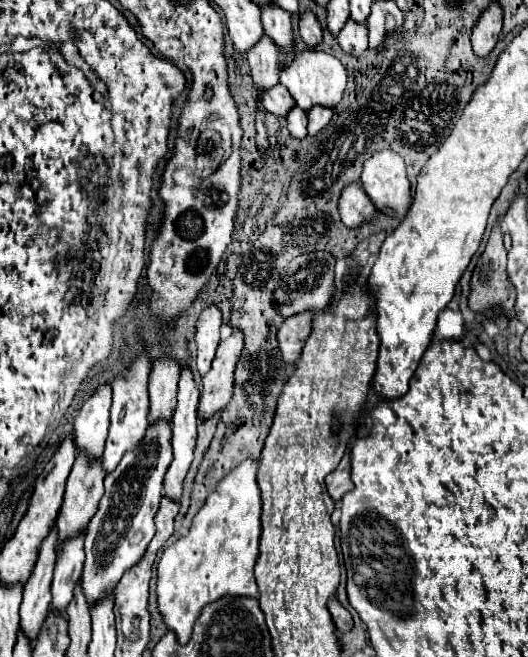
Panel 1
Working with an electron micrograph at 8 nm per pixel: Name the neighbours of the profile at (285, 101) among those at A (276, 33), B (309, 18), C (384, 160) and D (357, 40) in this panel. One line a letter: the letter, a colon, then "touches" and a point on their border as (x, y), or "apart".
A: apart
B: apart
C: apart
D: apart

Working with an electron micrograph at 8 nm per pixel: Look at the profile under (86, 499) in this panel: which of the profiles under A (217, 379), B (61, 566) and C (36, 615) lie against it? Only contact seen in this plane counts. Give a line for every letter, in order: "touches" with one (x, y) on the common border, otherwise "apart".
A: apart
B: touches (69, 536)
C: touches (57, 532)

